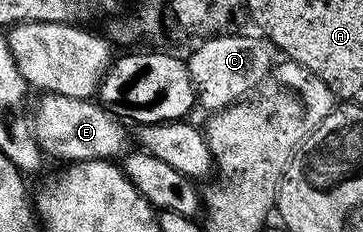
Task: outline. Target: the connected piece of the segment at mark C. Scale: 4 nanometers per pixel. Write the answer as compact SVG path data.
M226 34L205 38L203 44L186 59L195 102L208 113L221 111L231 103L247 98L265 82L276 61L276 49L269 39L260 35Z

